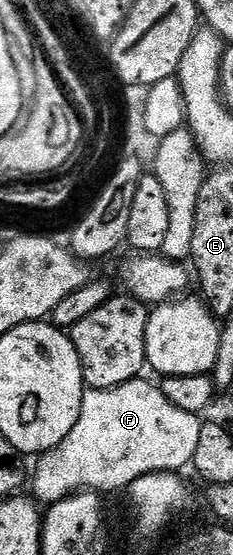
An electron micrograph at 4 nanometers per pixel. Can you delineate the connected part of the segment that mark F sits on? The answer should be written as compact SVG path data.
M139 377L128 381L124 385L119 387L113 387L112 389L100 389L95 391L93 389L83 390L82 393L82 408L77 415L78 420L76 425L70 427L68 437L64 437L64 441L58 447L52 448L51 451L46 452L44 455L37 456L35 465L32 467L32 487L34 483L34 492L32 492L33 498L37 500L39 504L49 505L51 503L59 503L64 501L70 495L77 495L79 493L107 493L106 491L122 491L125 492L133 483L140 477L145 475L151 475L157 471L162 471L162 459L170 459L170 472L174 473L174 455L178 455L178 415L182 415L184 409L180 409L173 401L170 400L170 396L166 394L165 390L161 386L153 387L152 384L146 380L146 377Z

